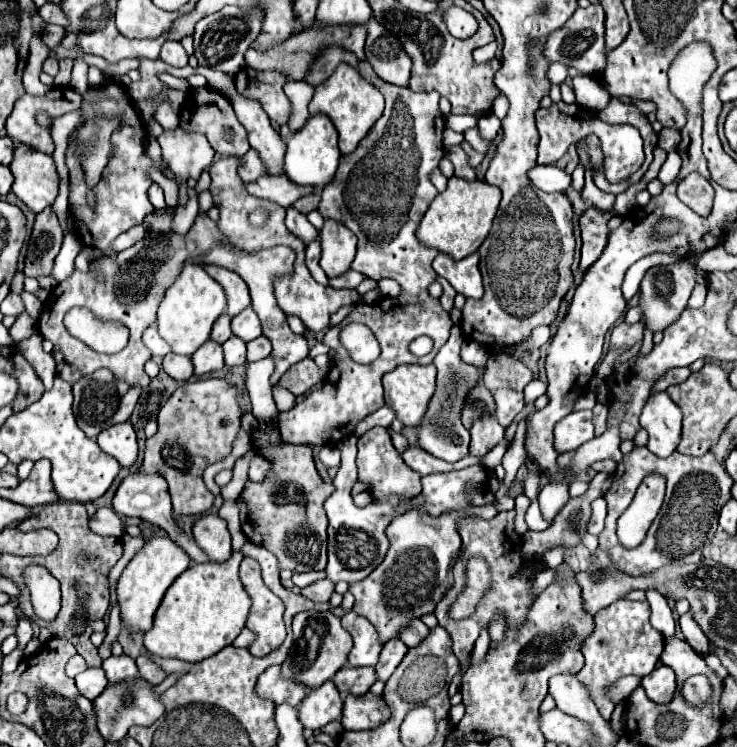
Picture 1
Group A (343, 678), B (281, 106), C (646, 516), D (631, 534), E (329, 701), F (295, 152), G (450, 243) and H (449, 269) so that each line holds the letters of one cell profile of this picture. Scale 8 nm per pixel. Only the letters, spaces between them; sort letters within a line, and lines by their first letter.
A
B
C D
E
F
G
H

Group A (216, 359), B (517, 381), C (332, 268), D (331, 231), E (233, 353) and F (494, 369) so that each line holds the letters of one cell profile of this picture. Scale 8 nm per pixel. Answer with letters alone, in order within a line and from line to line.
A
B F
C D
E

